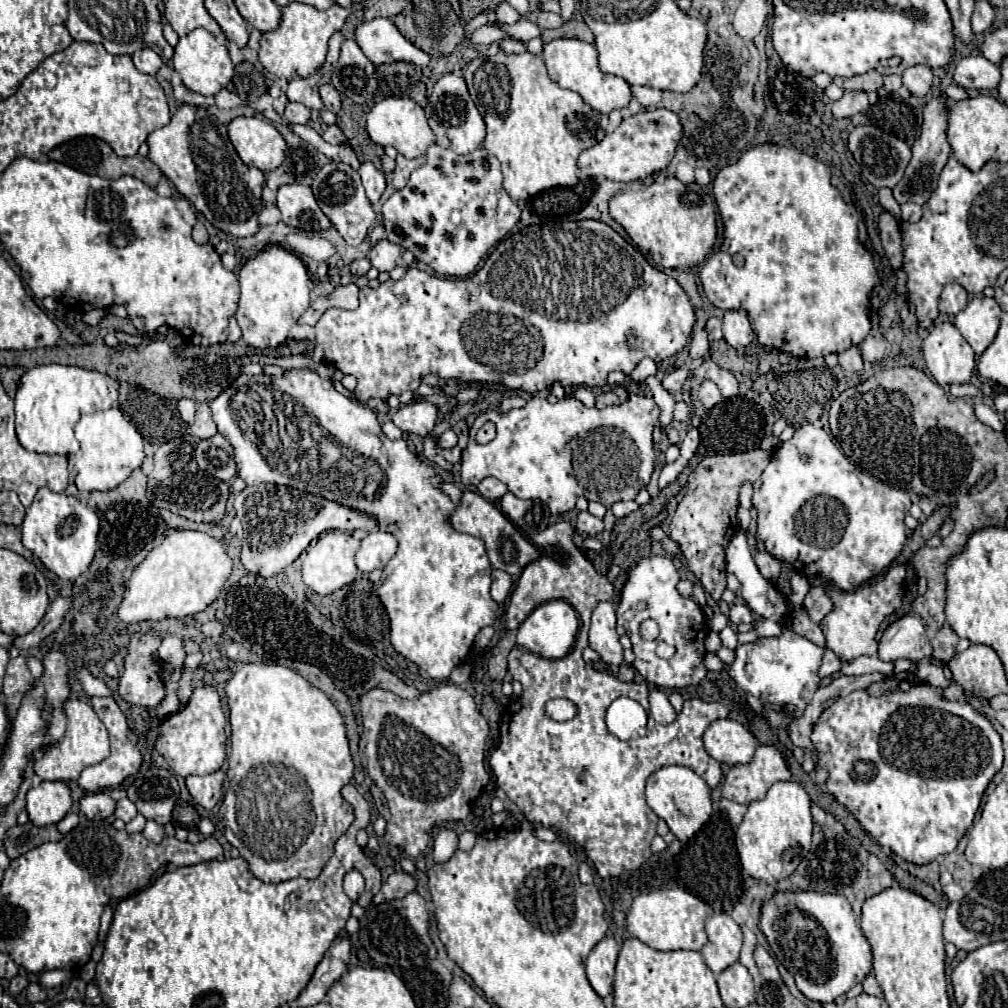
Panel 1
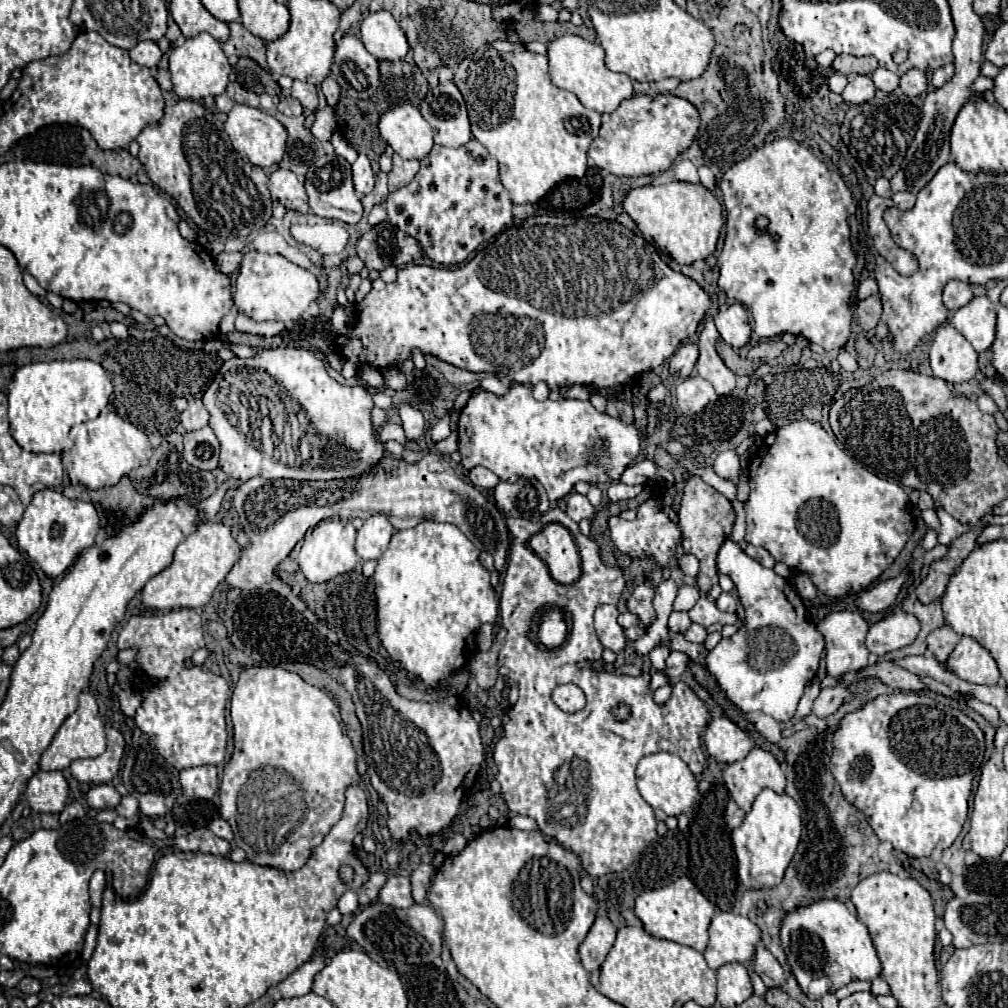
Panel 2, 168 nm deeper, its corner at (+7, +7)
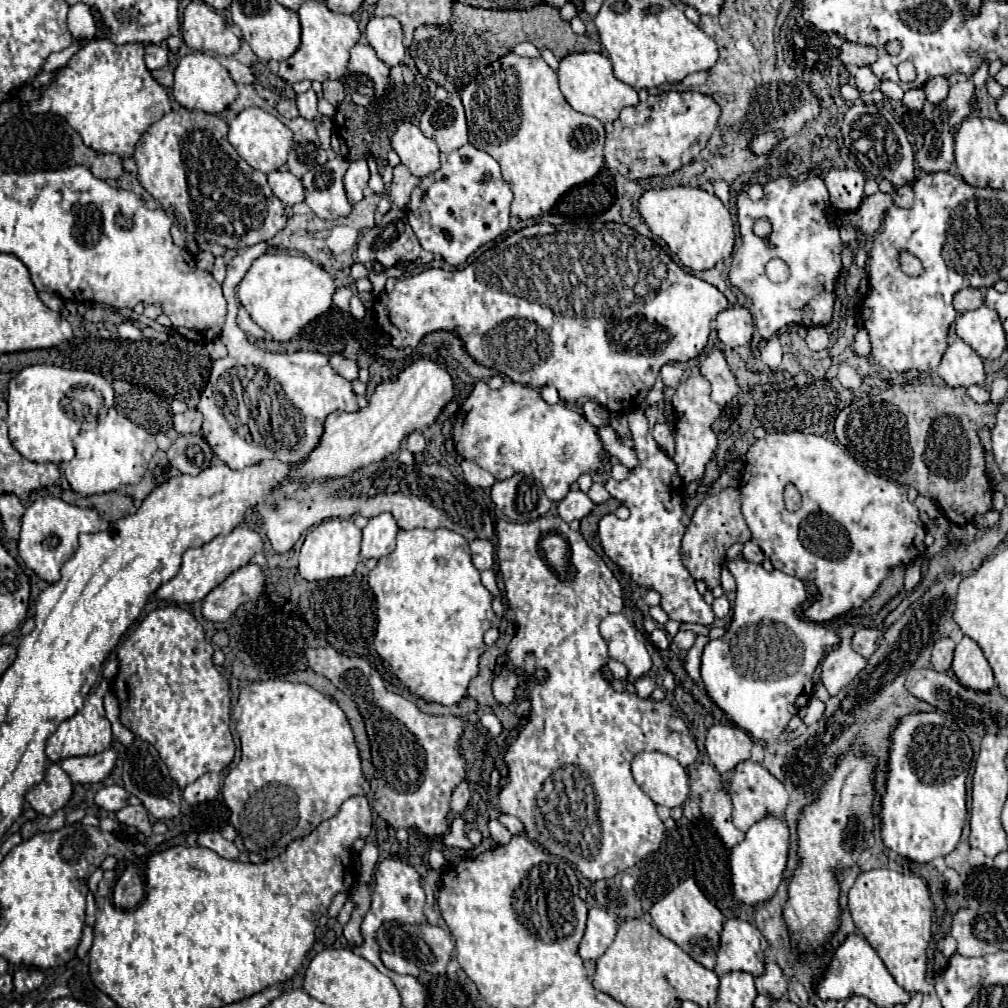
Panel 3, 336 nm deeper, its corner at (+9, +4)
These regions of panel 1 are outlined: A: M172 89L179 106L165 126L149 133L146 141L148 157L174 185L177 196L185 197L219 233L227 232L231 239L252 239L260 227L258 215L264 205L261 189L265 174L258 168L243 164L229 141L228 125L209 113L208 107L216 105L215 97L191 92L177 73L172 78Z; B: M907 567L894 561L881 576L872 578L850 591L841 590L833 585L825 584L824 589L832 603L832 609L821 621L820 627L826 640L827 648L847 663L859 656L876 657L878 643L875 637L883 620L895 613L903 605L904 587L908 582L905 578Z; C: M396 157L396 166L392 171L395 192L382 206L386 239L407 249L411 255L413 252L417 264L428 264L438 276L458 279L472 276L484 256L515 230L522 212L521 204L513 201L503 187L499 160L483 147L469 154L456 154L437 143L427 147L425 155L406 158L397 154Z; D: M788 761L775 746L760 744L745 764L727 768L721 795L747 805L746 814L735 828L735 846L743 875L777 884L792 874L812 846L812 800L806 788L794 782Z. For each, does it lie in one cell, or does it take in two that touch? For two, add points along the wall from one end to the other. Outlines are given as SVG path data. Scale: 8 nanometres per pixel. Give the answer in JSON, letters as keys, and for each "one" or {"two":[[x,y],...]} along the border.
{"A":{"two":[[179,105],[188,103],[190,105],[201,105],[207,109]]},"B":"one","C":{"two":[[424,155],[424,162],[410,174],[404,185],[395,191]]},"D":{"two":[[790,779],[777,781],[763,797],[753,799],[747,805]]}}

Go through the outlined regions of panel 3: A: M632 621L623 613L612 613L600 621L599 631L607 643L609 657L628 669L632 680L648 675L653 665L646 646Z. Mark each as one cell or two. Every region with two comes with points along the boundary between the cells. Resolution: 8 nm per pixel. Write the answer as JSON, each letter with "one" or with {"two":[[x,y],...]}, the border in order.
{"A":"one"}

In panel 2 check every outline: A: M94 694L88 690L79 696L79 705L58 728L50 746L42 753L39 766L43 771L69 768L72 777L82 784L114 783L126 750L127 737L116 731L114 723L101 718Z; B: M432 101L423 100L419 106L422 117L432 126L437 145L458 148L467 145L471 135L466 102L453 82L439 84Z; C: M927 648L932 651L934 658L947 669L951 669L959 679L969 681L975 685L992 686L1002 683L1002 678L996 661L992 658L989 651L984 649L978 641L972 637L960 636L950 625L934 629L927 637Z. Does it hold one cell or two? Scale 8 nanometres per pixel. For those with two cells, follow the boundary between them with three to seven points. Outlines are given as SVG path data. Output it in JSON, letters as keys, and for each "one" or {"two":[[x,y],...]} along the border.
{"A":{"two":[[106,720],[104,722],[105,749],[96,756],[76,758],[69,767]]},"B":"one","C":{"two":[[961,636],[949,653],[945,664]]}}

